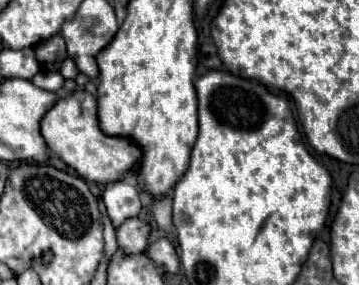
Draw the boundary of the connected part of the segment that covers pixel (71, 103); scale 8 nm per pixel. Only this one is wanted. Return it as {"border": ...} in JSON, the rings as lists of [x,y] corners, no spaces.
{"border":[[[76,88],[74,92],[60,96],[54,106],[44,114],[40,122],[40,132],[50,152],[64,160],[70,168],[78,172],[78,176],[88,182],[108,184],[110,180],[118,180],[122,174],[134,170],[142,156],[140,148],[134,146],[130,140],[102,134],[96,116],[96,98],[84,88]]]}

